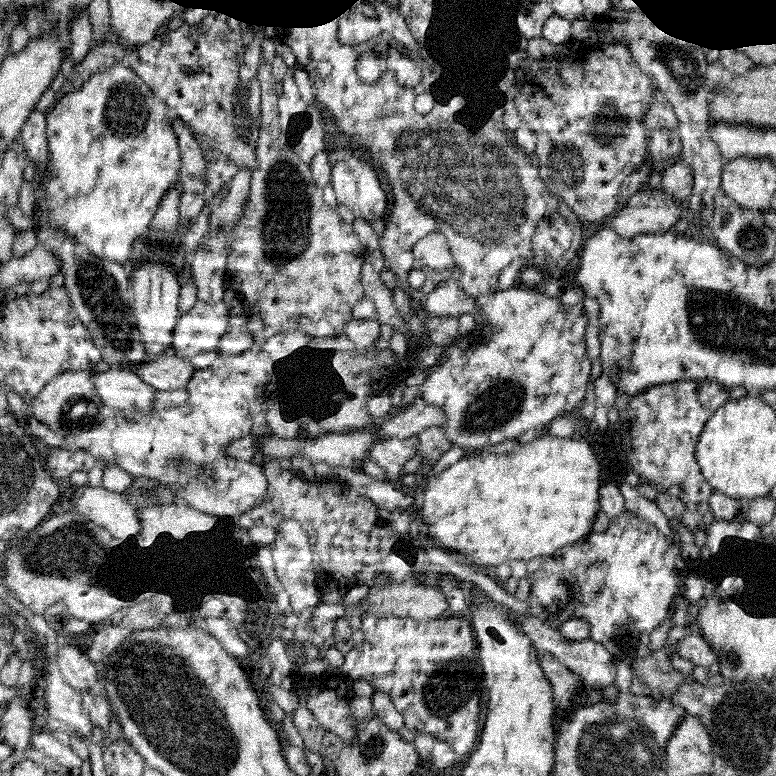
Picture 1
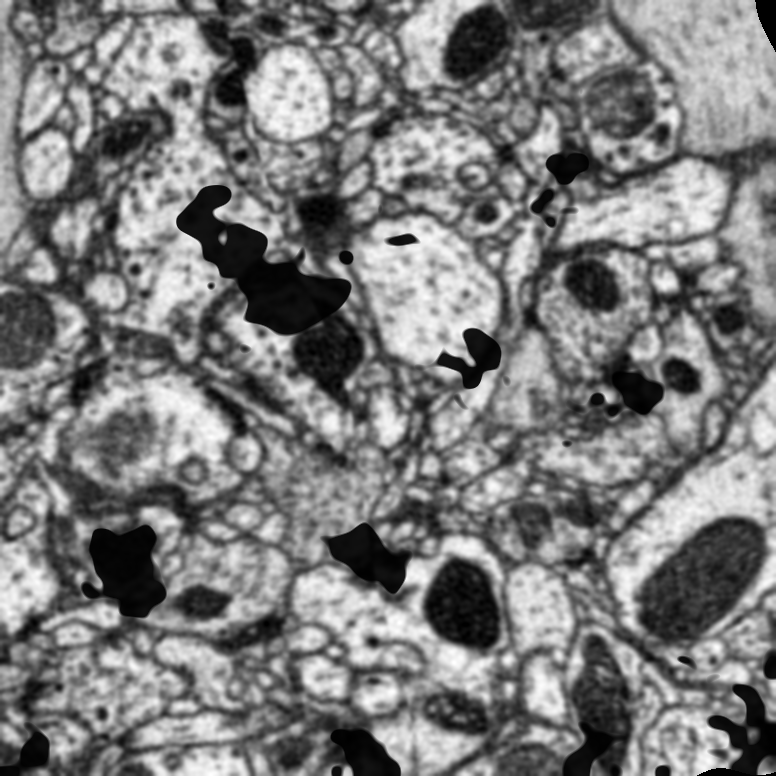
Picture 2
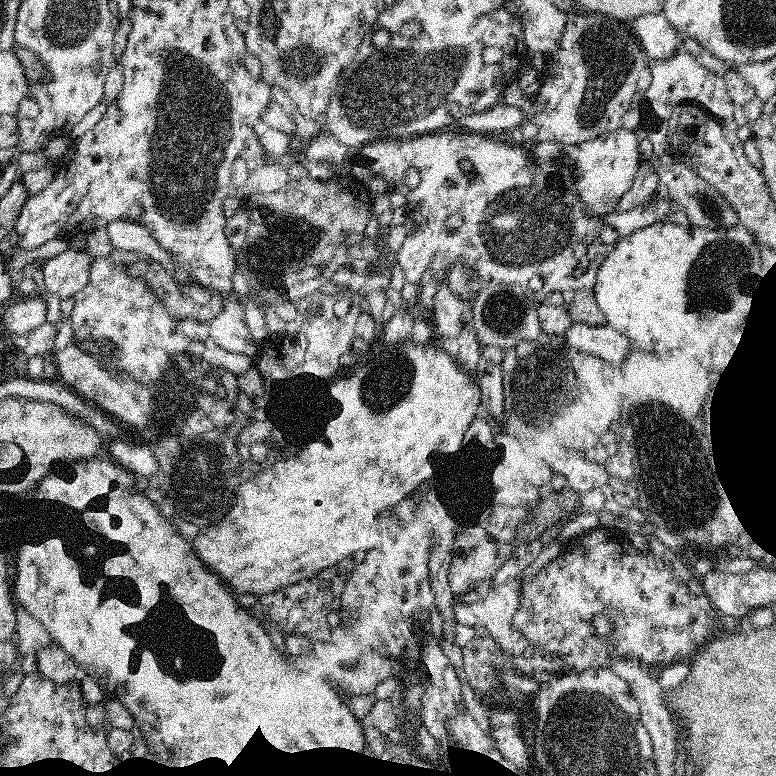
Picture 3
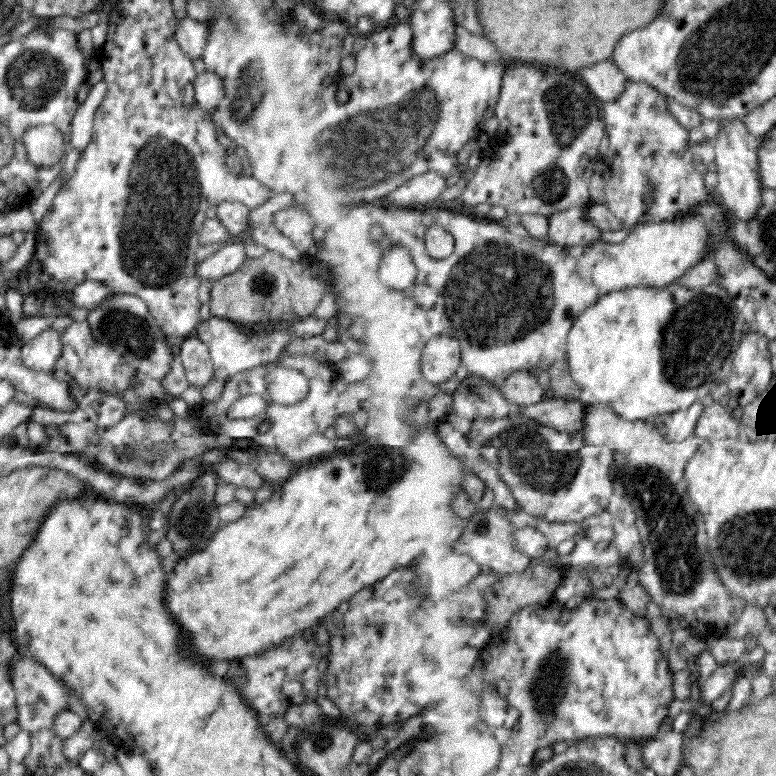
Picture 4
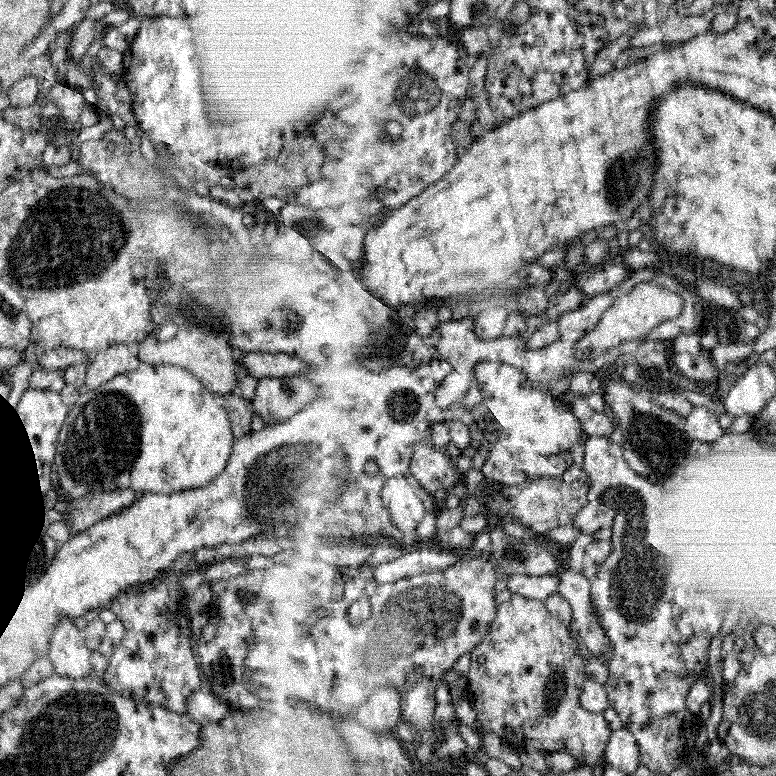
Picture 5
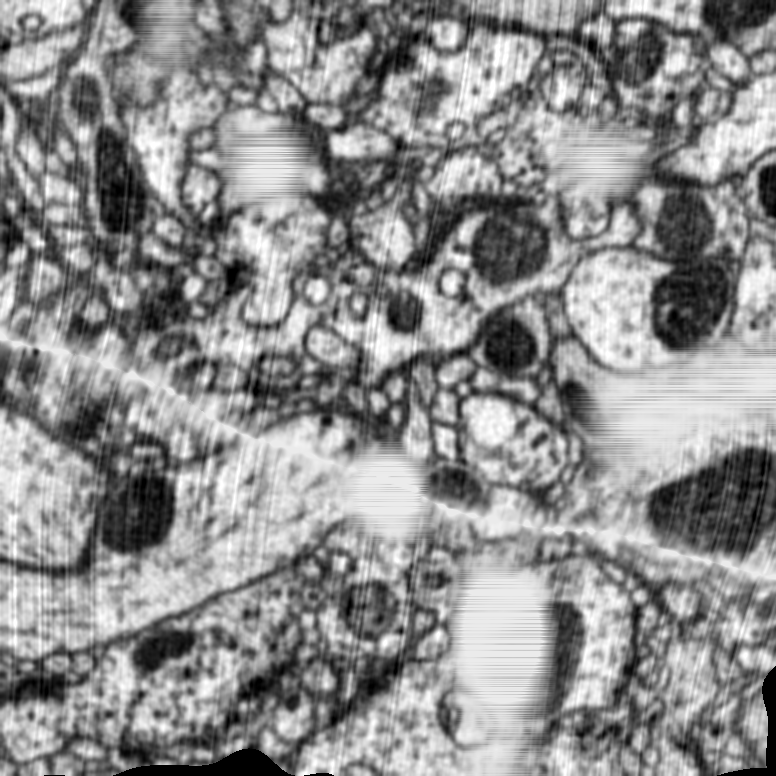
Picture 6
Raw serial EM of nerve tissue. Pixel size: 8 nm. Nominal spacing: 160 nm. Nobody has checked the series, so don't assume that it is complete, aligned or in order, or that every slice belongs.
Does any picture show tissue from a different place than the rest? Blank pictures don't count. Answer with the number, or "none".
none

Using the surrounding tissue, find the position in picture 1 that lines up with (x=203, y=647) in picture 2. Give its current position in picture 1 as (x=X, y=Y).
(x=241, y=241)

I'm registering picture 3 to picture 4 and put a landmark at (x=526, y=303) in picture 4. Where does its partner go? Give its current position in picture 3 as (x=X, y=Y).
(x=554, y=229)

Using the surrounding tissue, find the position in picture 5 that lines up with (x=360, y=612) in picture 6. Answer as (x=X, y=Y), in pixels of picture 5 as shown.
(x=425, y=94)

